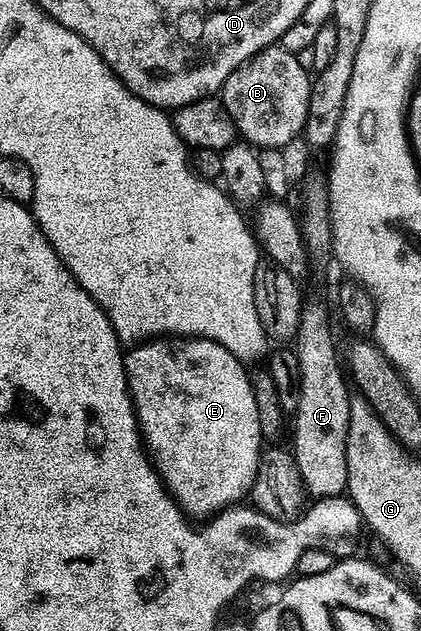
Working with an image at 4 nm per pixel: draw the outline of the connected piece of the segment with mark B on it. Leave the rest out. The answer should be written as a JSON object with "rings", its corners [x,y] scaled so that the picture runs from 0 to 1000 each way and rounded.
{"rings":[[[663,71],[627,74],[610,87],[584,95],[572,106],[556,109],[556,116],[546,116],[546,122],[537,122],[532,136],[518,146],[518,155],[530,163],[537,179],[546,179],[563,209],[610,235],[672,235],[722,206],[722,193],[736,166],[741,125],[734,108],[724,101],[722,108],[710,97],[713,94],[701,86],[682,82]]]}

